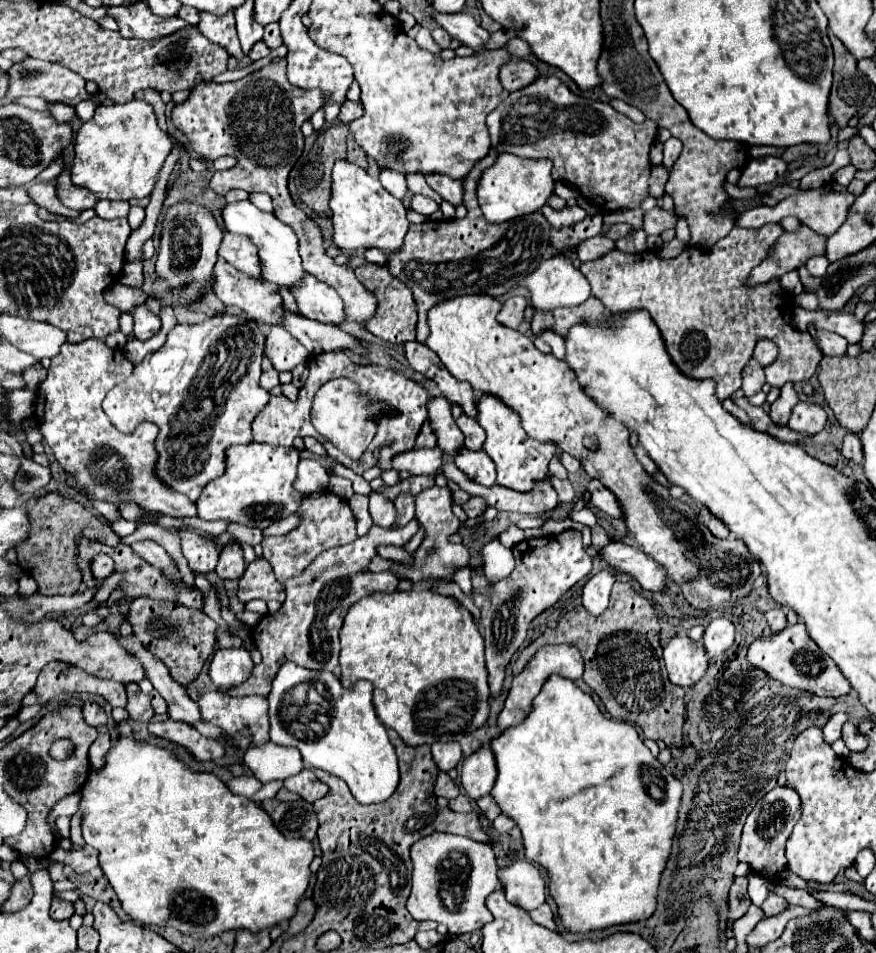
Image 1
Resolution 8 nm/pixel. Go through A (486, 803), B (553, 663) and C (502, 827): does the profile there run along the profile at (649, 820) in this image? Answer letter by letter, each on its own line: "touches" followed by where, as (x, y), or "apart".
A: touches (496, 802)
B: touches (536, 695)
C: touches (508, 817)

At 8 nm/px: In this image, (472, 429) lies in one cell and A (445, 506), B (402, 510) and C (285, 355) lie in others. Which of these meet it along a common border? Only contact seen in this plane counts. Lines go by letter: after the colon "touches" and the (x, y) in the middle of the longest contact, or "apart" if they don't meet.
A: apart
B: apart
C: apart

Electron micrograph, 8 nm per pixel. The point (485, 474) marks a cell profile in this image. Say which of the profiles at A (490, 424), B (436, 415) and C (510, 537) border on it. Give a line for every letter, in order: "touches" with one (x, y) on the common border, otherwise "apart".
A: touches (492, 462)
B: touches (456, 449)
C: apart

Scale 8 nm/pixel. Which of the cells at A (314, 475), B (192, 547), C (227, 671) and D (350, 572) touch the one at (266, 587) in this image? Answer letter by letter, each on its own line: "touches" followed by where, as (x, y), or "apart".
A: apart
B: apart
C: apart
D: touches (285, 594)

